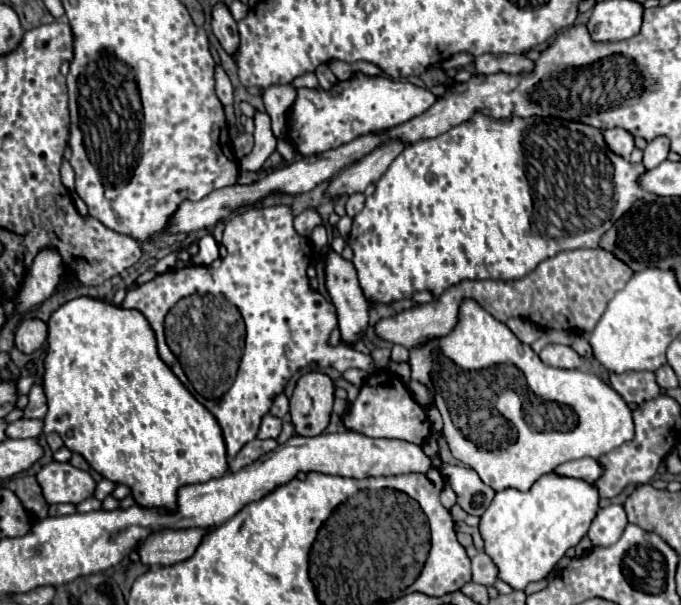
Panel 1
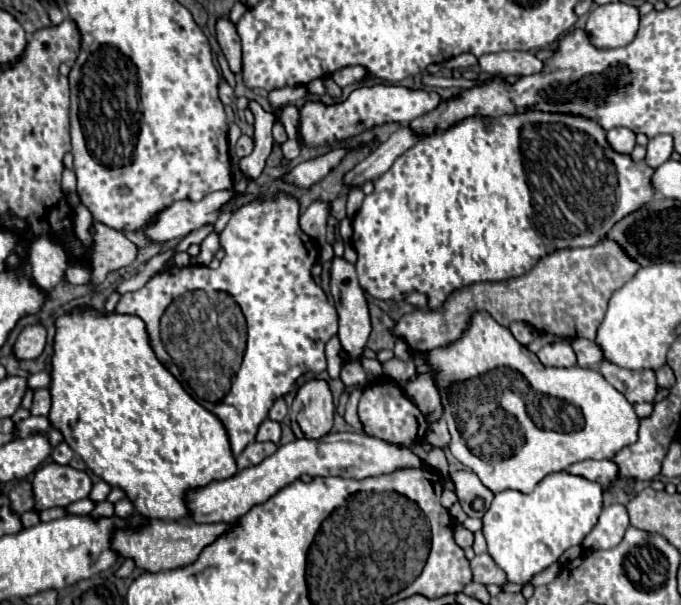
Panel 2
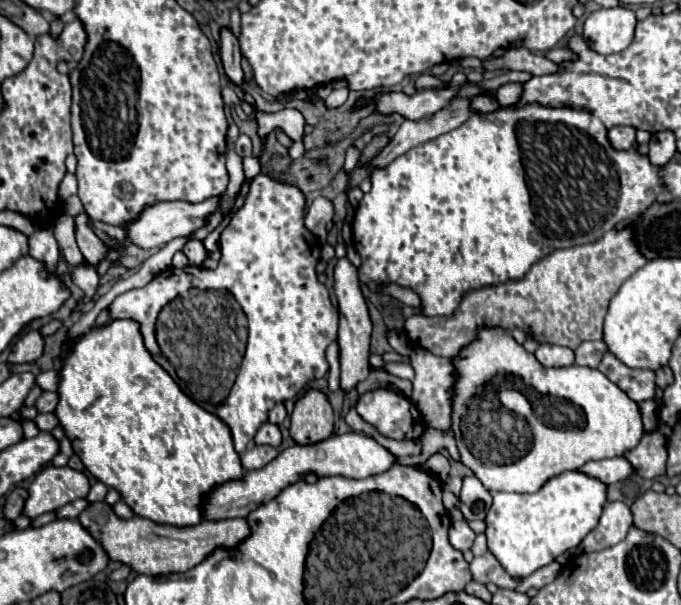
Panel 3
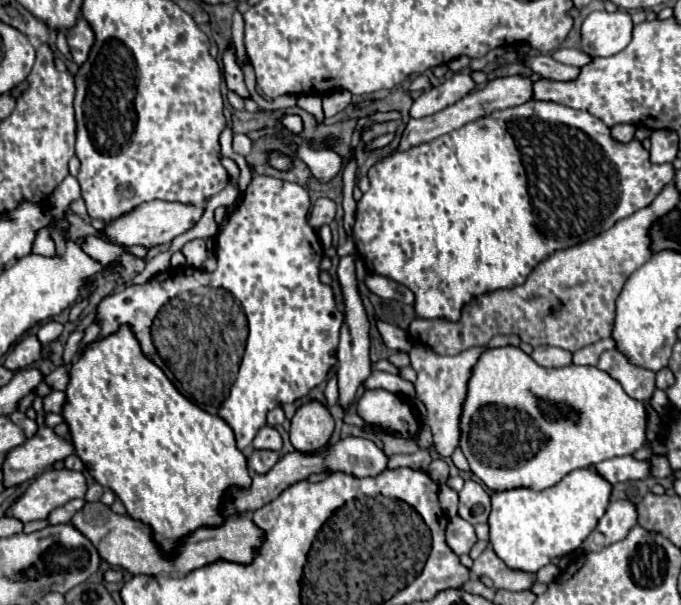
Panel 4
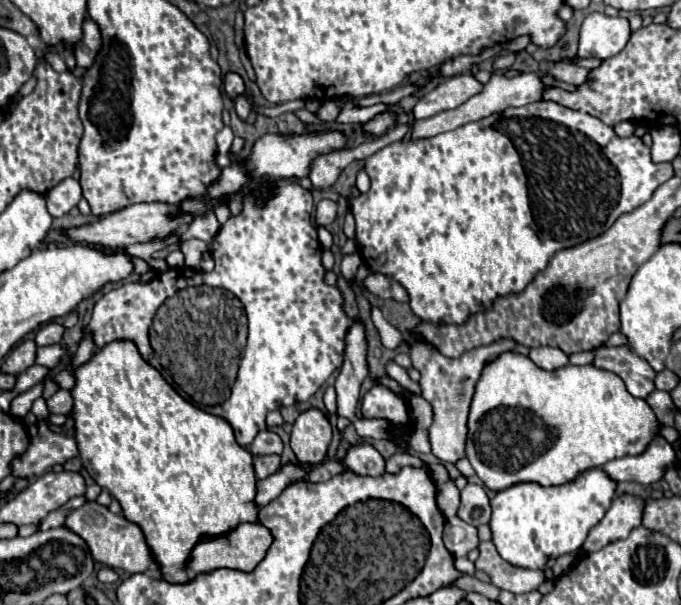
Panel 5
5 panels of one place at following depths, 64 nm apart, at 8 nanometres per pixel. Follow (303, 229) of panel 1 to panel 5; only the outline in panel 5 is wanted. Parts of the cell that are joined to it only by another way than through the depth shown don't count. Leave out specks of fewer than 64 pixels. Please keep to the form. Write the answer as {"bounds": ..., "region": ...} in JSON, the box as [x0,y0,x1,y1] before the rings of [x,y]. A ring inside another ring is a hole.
{"bounds":[316,200,337,226],"region":[[[320,200],[316,206],[316,224],[328,226],[337,217],[337,204],[332,200]]]}

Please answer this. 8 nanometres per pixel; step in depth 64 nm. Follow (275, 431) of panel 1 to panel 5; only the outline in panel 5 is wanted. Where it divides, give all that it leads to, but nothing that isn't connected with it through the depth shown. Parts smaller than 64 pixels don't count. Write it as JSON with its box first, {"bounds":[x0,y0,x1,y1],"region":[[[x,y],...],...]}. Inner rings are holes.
{"bounds":[250,430,282,456],"region":[[[262,430],[250,444],[250,450],[254,456],[264,456],[264,454],[282,454],[282,440],[276,432],[272,430]]]}

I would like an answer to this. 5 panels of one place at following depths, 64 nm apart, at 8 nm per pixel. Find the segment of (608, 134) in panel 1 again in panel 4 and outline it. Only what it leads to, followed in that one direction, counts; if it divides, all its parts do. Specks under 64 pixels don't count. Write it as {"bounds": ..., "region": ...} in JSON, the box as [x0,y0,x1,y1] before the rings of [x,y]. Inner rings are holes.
{"bounds":[612,124,636,144],"region":[[[618,124],[618,126],[612,128],[612,138],[626,144],[634,138],[634,132],[636,132],[636,128],[632,124]]]}

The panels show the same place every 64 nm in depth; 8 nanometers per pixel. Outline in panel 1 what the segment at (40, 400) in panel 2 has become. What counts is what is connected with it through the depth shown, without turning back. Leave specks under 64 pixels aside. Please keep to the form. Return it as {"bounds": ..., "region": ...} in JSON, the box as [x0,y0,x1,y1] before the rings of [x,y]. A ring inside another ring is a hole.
{"bounds":[24,384,48,420],"region":[[[34,384],[34,386],[30,388],[30,394],[28,394],[28,406],[24,408],[24,418],[42,420],[46,412],[48,412],[48,406],[46,406],[44,390],[42,390],[40,384]]]}

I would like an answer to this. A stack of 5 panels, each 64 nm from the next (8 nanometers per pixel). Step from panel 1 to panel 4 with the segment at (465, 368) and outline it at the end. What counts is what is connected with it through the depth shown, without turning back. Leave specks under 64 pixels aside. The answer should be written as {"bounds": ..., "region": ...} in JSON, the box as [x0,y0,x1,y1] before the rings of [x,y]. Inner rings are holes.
{"bounds":[460,346,646,490],"region":[[[516,346],[486,348],[472,368],[460,416],[460,448],[474,476],[490,490],[544,490],[568,472],[608,458],[634,454],[646,442],[646,406],[630,398],[622,386],[594,366],[538,366]]]}

